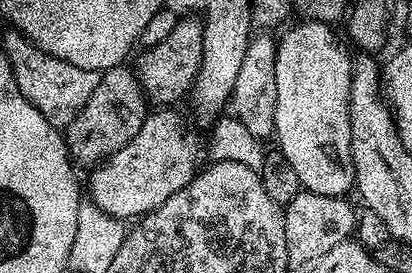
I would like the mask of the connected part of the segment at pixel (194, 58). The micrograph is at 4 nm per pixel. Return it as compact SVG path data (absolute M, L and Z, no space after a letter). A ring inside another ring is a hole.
M195 16L180 17L173 32L161 44L140 49L138 54L133 69L139 75L139 84L148 103L159 108L170 107L178 98L183 98L186 94L188 97L189 91L194 87L203 55L203 23Z

